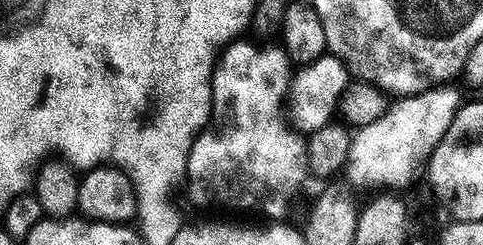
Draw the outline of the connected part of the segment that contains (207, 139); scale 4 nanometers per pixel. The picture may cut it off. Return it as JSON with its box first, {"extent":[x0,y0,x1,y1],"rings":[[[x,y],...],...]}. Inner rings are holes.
{"extent":[184,39,310,222],"rings":[[[244,39],[231,41],[216,58],[212,70],[212,115],[190,146],[188,165],[184,170],[188,200],[196,208],[261,212],[269,221],[280,222],[288,212],[288,203],[299,194],[304,179],[309,179],[310,144],[286,115],[286,101],[294,75],[293,61],[279,43],[255,44]]]}

